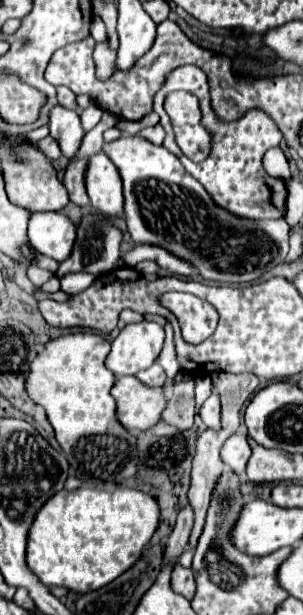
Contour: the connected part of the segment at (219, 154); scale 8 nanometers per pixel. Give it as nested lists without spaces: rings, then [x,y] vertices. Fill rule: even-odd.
[[[184,65],[178,67],[166,77],[164,87],[156,93],[154,97],[154,111],[160,115],[160,125],[166,131],[166,139],[164,139],[164,147],[170,149],[186,167],[186,171],[198,179],[206,191],[212,195],[212,199],[216,201],[216,205],[228,209],[230,213],[238,215],[238,217],[248,217],[248,219],[274,219],[274,217],[284,217],[286,215],[286,187],[284,181],[280,179],[272,179],[270,175],[266,175],[263,167],[263,156],[266,151],[262,147],[276,147],[280,145],[283,135],[276,127],[276,123],[260,109],[250,109],[246,111],[240,119],[224,123],[218,121],[216,113],[210,107],[210,93],[208,93],[208,77],[204,71],[200,71],[194,65]],[[176,89],[186,89],[188,93],[196,95],[200,99],[200,109],[202,109],[202,123],[204,127],[212,133],[212,153],[208,155],[210,159],[206,159],[204,163],[192,163],[176,145],[174,141],[174,131],[170,125],[170,117],[164,111],[164,99],[168,93],[176,91]],[[262,153],[262,155],[258,155]],[[270,177],[270,187],[266,185],[266,179]]]

